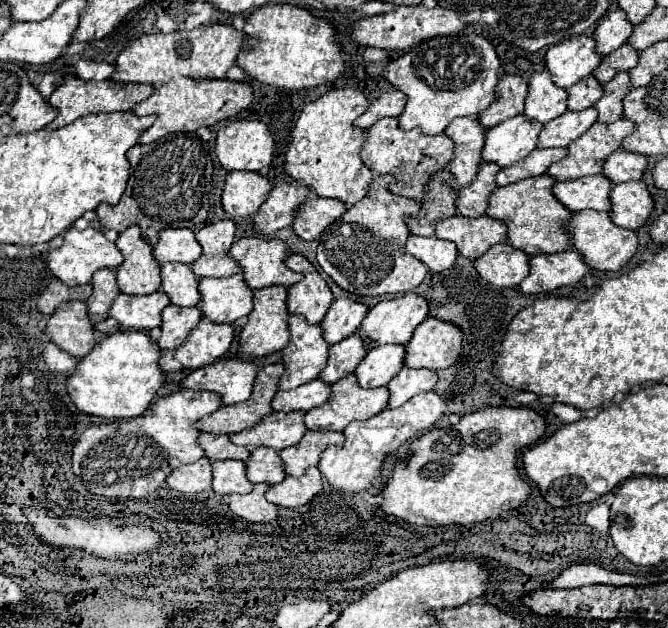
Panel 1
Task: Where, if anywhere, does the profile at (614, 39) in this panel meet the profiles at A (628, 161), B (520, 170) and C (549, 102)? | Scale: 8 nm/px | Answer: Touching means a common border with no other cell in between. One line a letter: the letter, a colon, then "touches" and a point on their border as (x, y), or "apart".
A: apart
B: apart
C: apart

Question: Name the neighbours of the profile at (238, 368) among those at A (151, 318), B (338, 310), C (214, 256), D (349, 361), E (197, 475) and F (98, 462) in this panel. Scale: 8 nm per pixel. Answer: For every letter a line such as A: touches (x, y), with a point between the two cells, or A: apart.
A: apart
B: apart
C: apart
D: apart
E: apart
F: touches (202, 390)

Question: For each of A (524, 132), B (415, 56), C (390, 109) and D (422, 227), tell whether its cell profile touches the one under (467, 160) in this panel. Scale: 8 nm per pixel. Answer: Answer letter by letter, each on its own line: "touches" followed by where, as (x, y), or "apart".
A: touches (482, 146)
B: touches (457, 117)
C: apart
D: touches (448, 179)

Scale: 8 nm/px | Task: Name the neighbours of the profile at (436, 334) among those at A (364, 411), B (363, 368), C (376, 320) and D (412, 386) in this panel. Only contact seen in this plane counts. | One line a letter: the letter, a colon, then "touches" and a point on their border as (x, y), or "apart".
A: apart
B: touches (404, 356)
C: touches (415, 330)
D: touches (419, 368)

